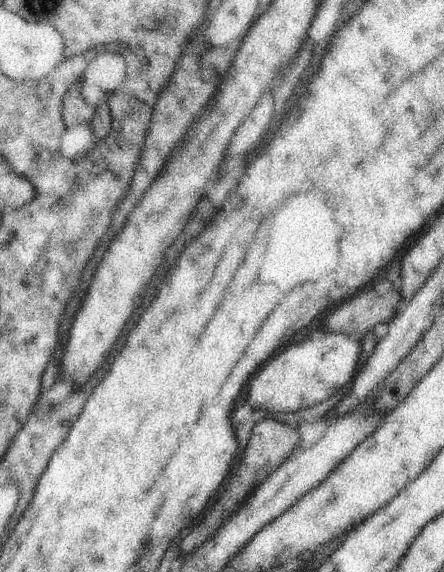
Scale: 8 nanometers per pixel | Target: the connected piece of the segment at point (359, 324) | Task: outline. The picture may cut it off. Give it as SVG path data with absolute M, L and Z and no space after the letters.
M392 288L385 294L376 294L374 290L358 294L326 318L326 328L336 334L368 334L380 322L389 323L395 318L400 300L400 290Z

